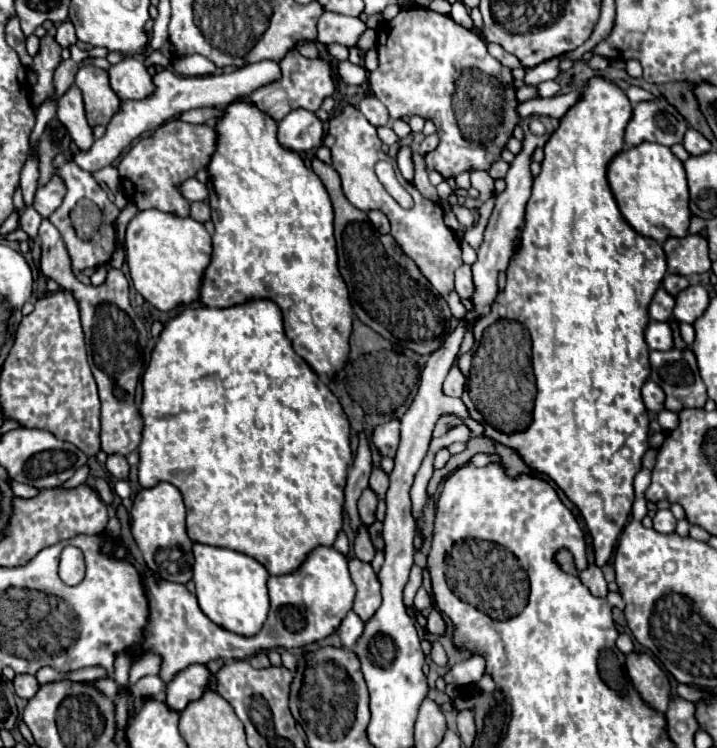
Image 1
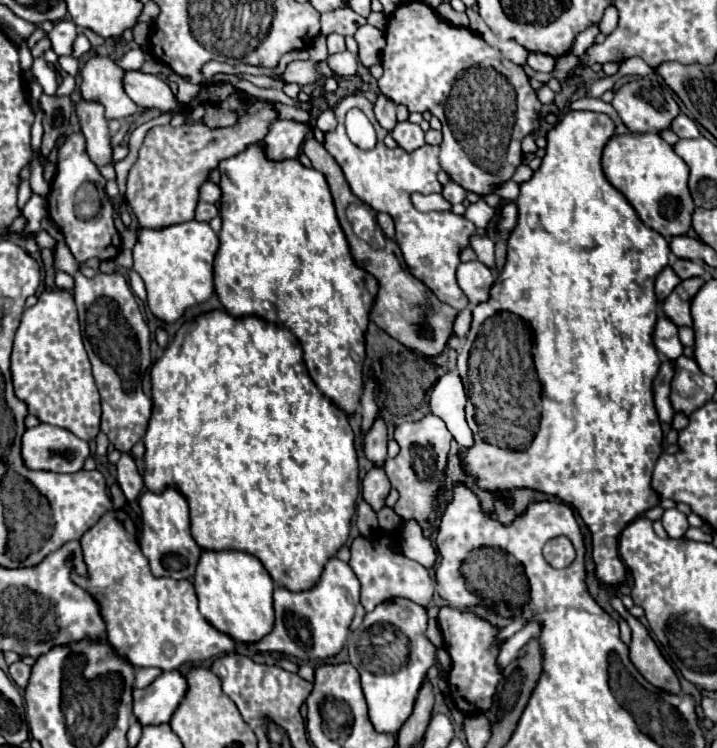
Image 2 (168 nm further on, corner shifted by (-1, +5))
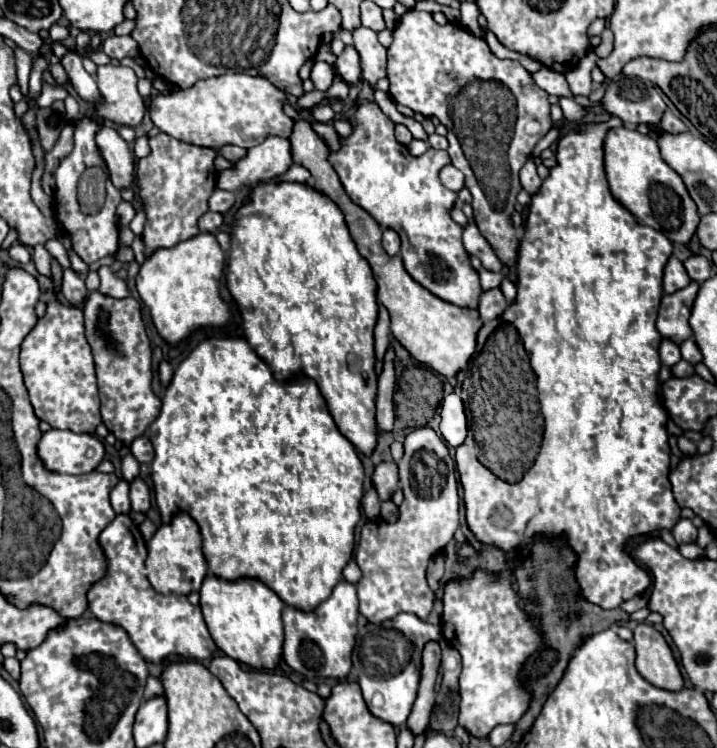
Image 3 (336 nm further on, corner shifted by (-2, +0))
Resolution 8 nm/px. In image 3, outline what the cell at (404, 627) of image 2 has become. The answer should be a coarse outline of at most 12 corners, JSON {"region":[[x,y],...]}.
{"region":[[399,613],[361,629],[353,651],[365,703],[405,725],[425,643],[441,627]]}

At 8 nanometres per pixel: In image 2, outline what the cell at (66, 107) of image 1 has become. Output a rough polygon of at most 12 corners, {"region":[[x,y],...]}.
{"region":[[80,98],[76,116],[96,166],[112,162],[104,106]]}

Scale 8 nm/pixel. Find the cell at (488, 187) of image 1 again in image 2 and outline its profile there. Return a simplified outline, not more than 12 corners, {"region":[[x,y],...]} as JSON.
{"region":[[508,180],[492,188],[502,200],[518,198],[518,184]]}

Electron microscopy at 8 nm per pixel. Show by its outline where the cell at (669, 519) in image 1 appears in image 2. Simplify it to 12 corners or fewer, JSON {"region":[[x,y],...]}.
{"region":[[676,508],[664,510],[662,526],[670,538],[682,538],[688,520]]}

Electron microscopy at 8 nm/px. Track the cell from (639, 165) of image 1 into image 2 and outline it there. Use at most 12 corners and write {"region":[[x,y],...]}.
{"region":[[658,134],[612,136],[610,184],[664,238],[686,234],[686,162]]}

